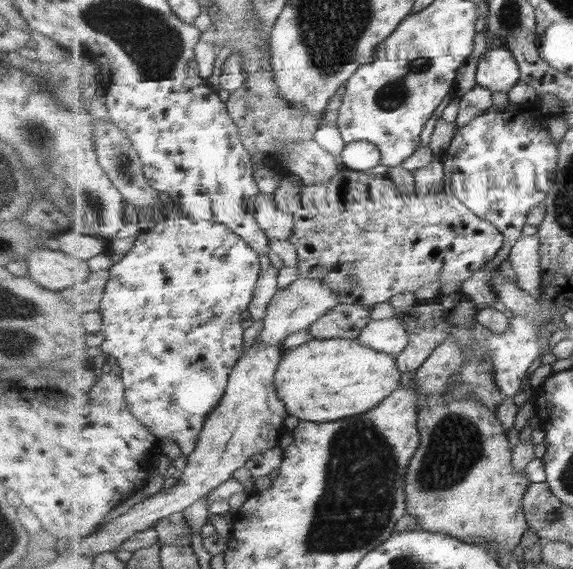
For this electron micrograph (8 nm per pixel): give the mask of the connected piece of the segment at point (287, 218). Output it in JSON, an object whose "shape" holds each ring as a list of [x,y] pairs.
{"shape":[[[261,193],[256,196],[256,218],[270,240],[288,240],[294,230],[294,214],[280,211],[274,194]]]}

